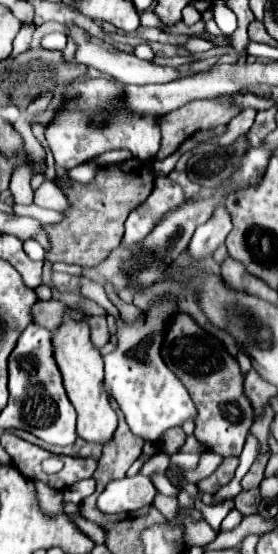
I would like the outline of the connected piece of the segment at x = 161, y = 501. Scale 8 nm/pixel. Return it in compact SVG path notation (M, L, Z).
M156 494L152 506L158 508L166 516L166 520L174 520L176 516L180 516L180 512L184 512L176 498L170 498L170 496L164 496L164 494Z

